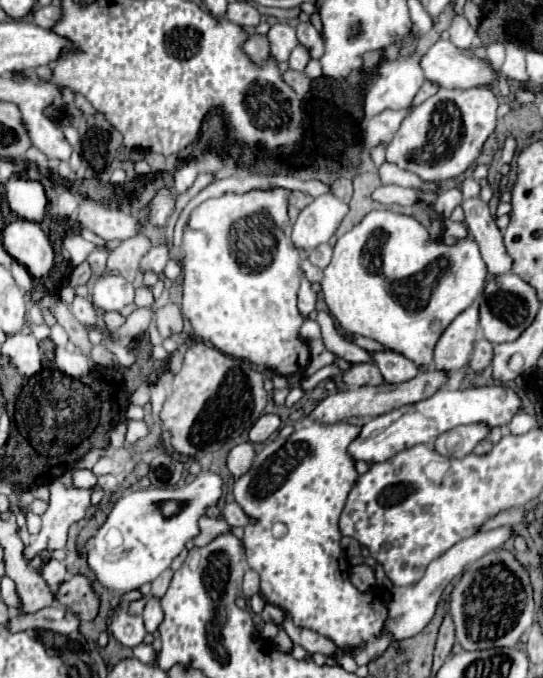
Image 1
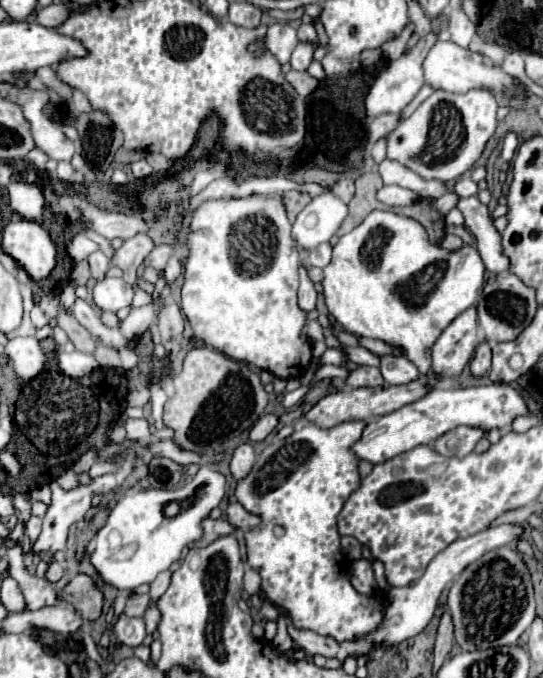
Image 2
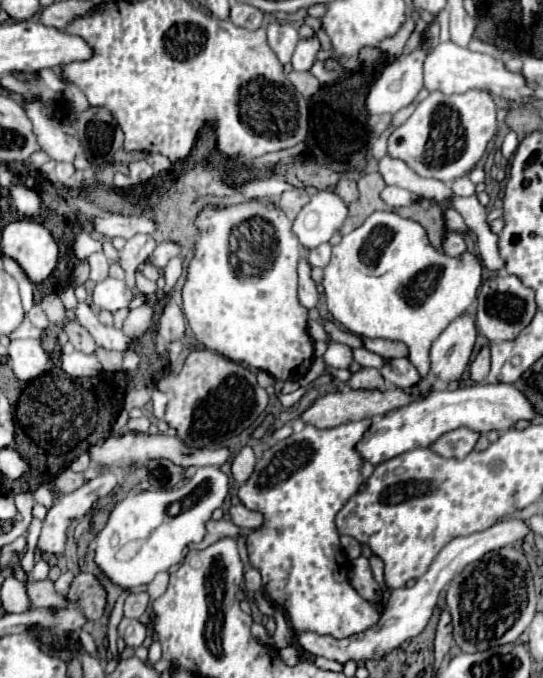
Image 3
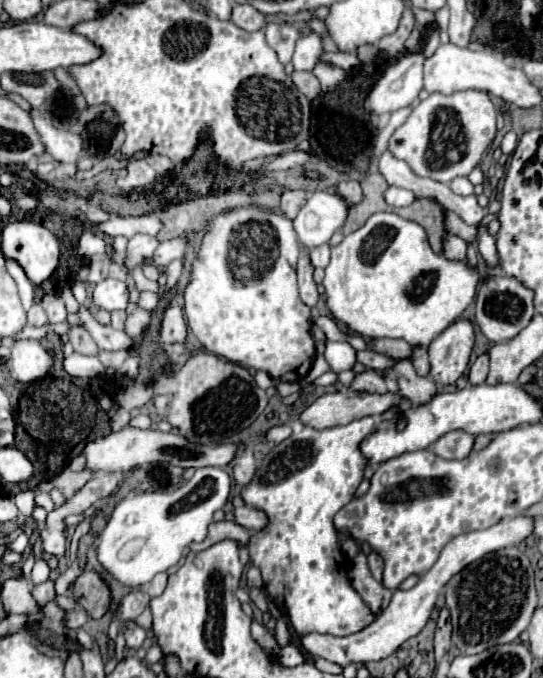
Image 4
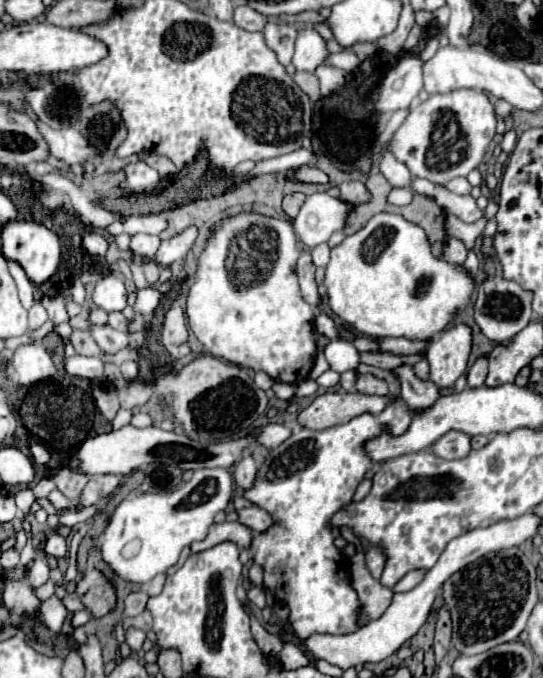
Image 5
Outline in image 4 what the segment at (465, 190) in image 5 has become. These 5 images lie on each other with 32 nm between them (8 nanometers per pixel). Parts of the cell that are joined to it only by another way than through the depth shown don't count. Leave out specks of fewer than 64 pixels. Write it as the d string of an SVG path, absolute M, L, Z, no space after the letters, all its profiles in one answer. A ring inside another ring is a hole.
M456 178L456 180L452 180L450 188L452 188L454 194L460 194L460 196L474 194L474 184L468 178Z

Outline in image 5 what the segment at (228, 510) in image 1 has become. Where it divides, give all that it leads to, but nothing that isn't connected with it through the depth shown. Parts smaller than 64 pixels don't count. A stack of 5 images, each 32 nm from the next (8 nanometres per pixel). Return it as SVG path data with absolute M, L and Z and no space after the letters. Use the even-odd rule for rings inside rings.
M248 506L248 508L238 510L238 522L248 526L254 532L264 532L272 524L272 518L266 510L262 510L258 506Z

